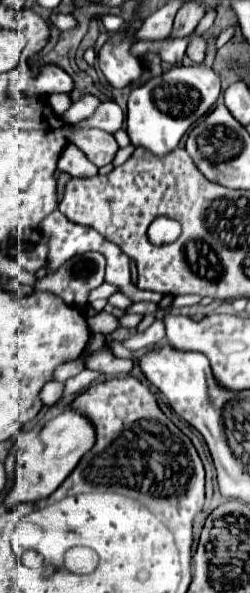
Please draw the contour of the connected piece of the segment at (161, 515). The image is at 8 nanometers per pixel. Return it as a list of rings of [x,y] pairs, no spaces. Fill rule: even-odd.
[[[134,377],[92,385],[72,401],[72,407],[94,421],[96,445],[46,503],[92,491],[132,497],[172,531],[180,551],[182,575],[190,575],[192,523],[204,505],[204,465],[192,441],[160,411],[152,391]]]

